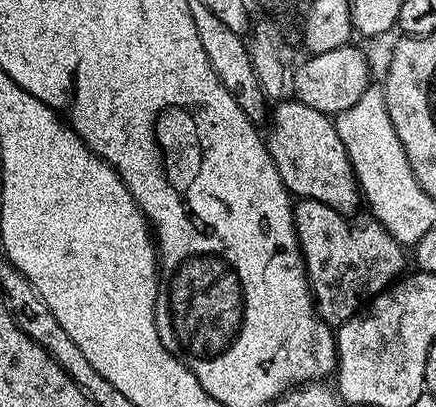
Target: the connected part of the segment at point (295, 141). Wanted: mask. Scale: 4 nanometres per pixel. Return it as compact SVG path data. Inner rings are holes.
M281 100L272 107L269 122L269 134L267 130L267 145L271 160L275 160L275 168L279 170L279 176L283 184L289 189L290 195L304 200L310 198L316 202L327 204L335 208L343 215L349 216L357 205L362 205L361 187L357 185L357 177L353 171L351 160L347 156L347 148L343 140L339 140L337 123L330 115L315 111L307 105L296 100Z

